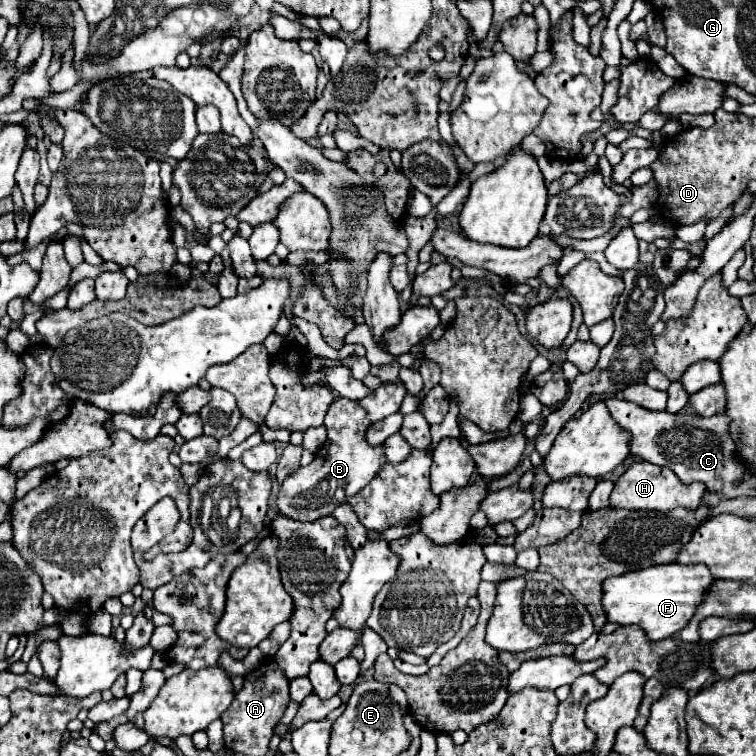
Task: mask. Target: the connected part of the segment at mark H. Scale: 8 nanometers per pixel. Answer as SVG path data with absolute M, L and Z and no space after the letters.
M633 462L629 470L615 482L615 488L611 494L611 506L627 508L627 510L659 510L659 512L667 512L677 506L697 510L703 494L705 494L705 486L701 482L683 484L673 470L655 466L651 462Z

